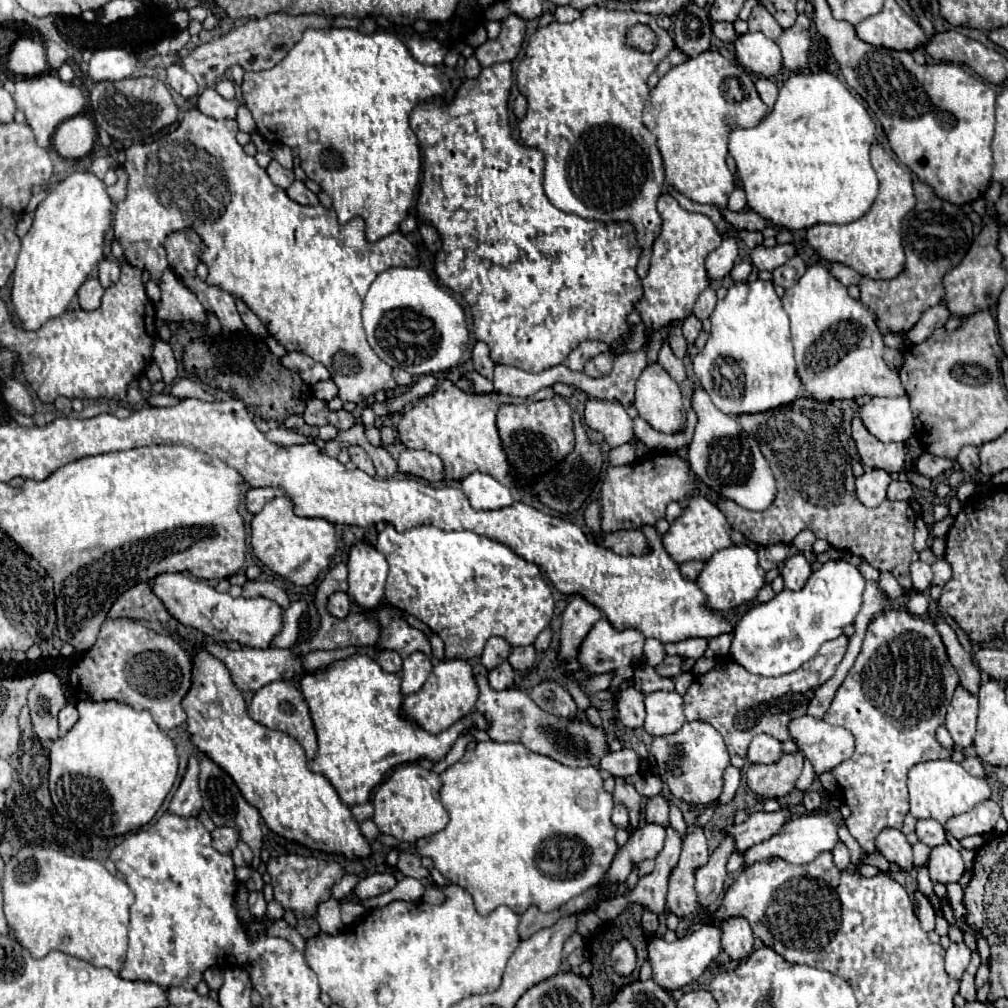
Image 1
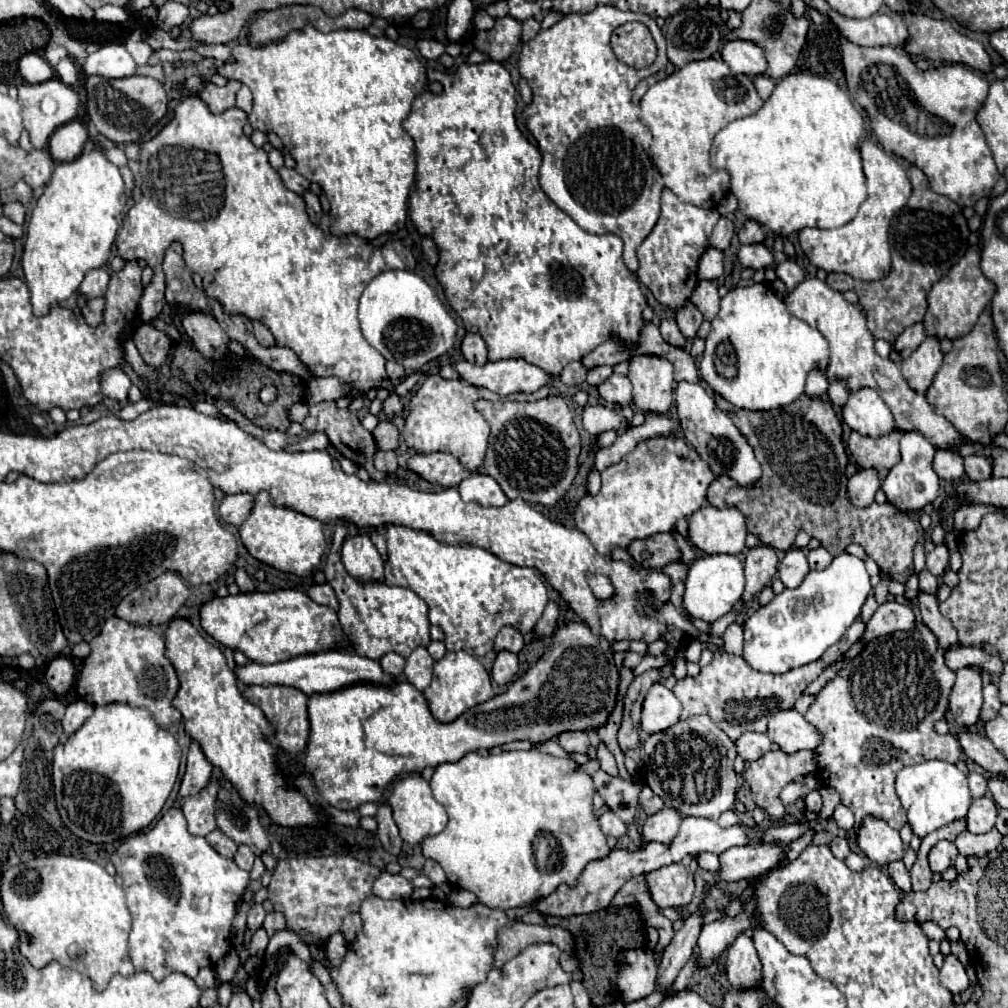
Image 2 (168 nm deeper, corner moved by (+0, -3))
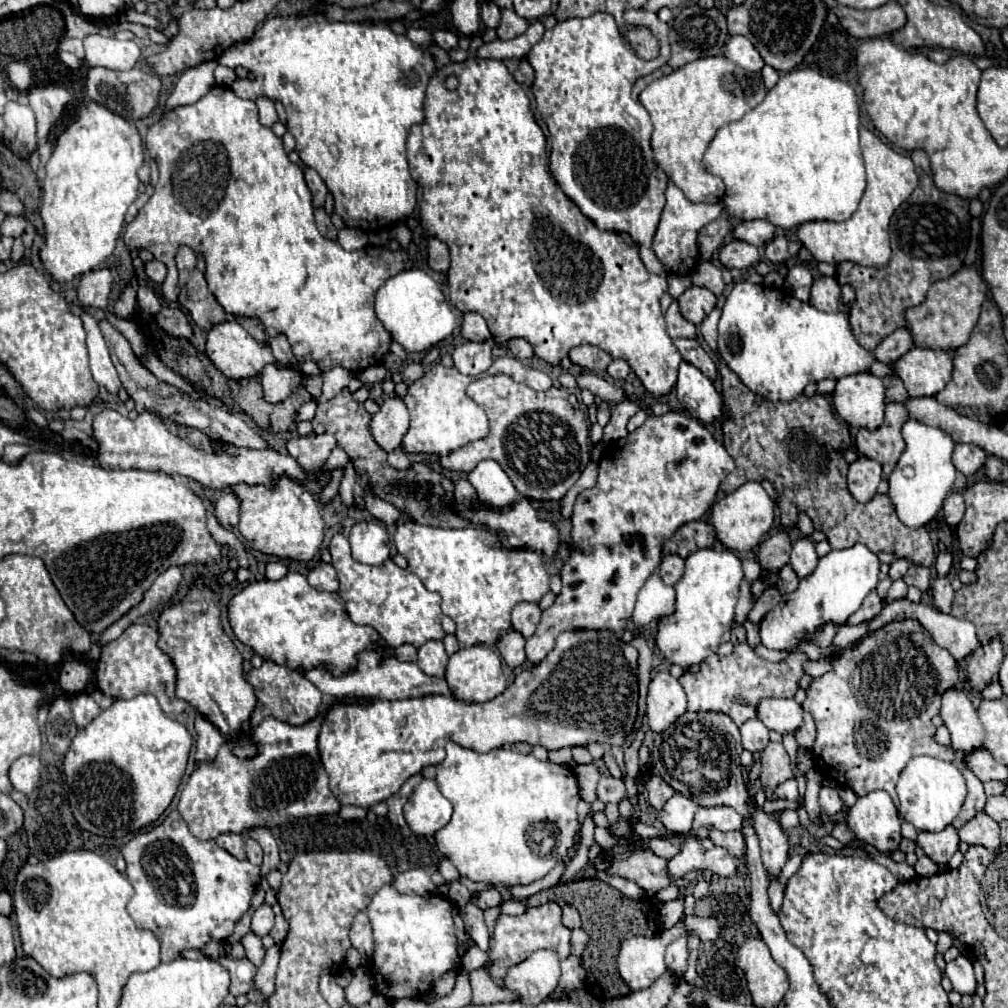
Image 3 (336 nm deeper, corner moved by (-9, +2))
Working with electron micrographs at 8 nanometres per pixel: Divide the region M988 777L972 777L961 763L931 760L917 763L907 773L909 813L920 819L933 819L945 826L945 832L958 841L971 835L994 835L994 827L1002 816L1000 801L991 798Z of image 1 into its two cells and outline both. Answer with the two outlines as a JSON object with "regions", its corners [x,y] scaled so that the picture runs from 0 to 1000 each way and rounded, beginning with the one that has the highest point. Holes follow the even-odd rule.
{"regions":[[[[924,754],[910,757],[900,767],[902,807],[913,813],[926,813],[938,819],[944,811],[963,805],[970,797],[983,793],[985,785],[980,781],[980,771],[964,771],[953,757],[938,754]]],[[[977,793],[959,807],[942,812],[938,816],[938,825],[945,828],[950,834],[963,828],[986,828],[986,820],[994,810],[992,795]]]]}

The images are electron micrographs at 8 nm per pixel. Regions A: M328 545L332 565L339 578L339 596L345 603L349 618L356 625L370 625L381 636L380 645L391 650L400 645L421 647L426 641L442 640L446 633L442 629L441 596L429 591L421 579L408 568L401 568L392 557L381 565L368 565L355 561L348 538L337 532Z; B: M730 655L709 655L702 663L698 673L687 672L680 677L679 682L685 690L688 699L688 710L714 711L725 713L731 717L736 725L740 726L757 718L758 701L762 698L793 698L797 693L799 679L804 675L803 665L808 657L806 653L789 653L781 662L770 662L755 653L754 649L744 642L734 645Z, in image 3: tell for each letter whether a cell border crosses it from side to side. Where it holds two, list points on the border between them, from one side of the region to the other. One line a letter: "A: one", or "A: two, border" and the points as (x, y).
A: one
B: one

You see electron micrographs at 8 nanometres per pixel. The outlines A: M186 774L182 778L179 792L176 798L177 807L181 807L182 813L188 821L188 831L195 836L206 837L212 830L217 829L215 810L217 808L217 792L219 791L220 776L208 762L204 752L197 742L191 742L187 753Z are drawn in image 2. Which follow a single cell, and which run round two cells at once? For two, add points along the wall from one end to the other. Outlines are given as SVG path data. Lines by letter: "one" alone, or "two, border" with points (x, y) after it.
A: two, border (215, 773), (202, 789), (194, 795), (186, 797), (181, 806)

